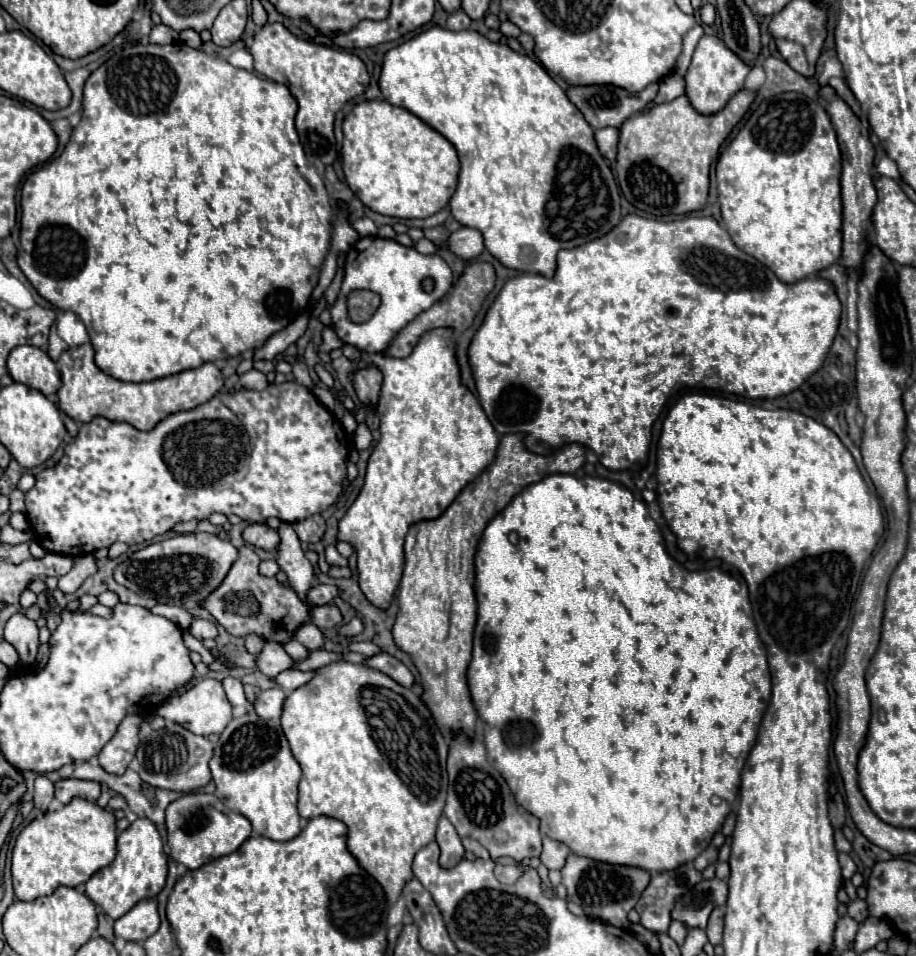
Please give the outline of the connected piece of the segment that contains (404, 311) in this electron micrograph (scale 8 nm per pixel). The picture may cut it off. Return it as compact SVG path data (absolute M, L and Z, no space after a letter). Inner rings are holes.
M362 237L348 253L344 265L344 283L338 301L332 307L332 327L344 343L350 343L366 353L384 353L394 337L422 311L430 309L446 291L452 287L452 271L440 255L422 255L414 247L404 247L394 239L384 237ZM432 279L434 289L426 293L422 281ZM354 289L368 289L380 295L380 307L364 323L354 323L348 317L346 297Z

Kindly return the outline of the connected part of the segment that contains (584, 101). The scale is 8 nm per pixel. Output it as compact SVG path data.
M652 83L640 93L626 93L616 85L570 85L568 99L582 111L590 127L620 127L630 115L644 109L656 97L658 85Z

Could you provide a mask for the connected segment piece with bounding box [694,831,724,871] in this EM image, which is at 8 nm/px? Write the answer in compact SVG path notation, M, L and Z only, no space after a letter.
M718 831L718 833L712 837L710 845L694 859L694 867L698 867L698 871L702 871L706 865L716 863L716 861L718 861L718 849L720 849L722 843L724 843L724 835Z

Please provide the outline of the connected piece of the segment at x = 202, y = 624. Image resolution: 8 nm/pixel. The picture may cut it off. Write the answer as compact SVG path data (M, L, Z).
M196 619L192 625L190 625L190 633L196 637L196 639L216 639L218 637L218 629L216 629L216 623L214 621L208 621L208 619Z

